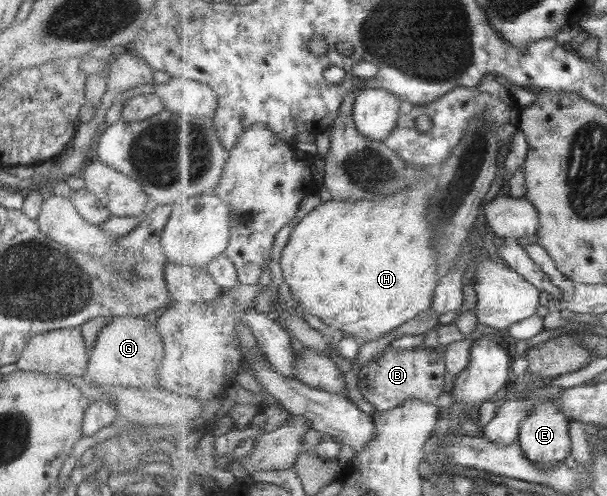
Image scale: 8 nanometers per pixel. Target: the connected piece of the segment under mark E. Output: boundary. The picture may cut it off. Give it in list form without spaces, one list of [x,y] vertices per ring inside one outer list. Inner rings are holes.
[[[554,402],[540,403],[538,407],[532,410],[530,418],[526,418],[520,441],[526,456],[540,468],[548,470],[552,466],[558,466],[560,462],[566,462],[572,456],[572,436],[570,434],[570,418],[560,412],[560,407]]]

